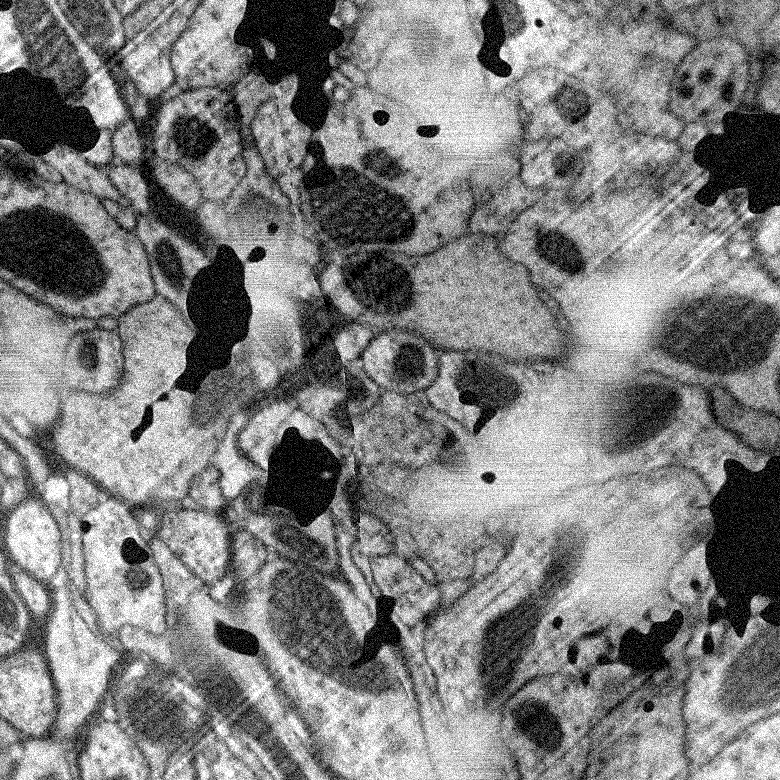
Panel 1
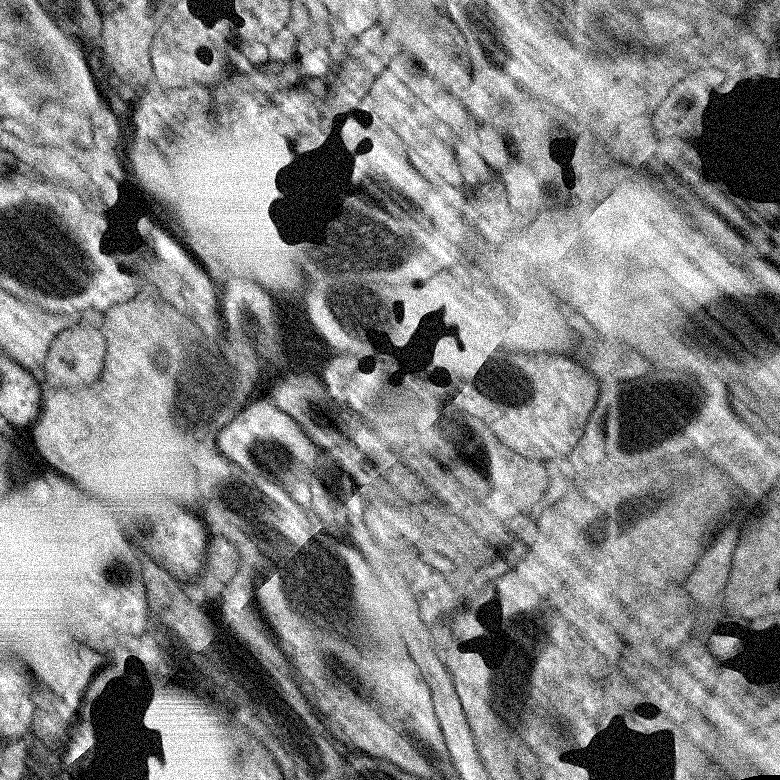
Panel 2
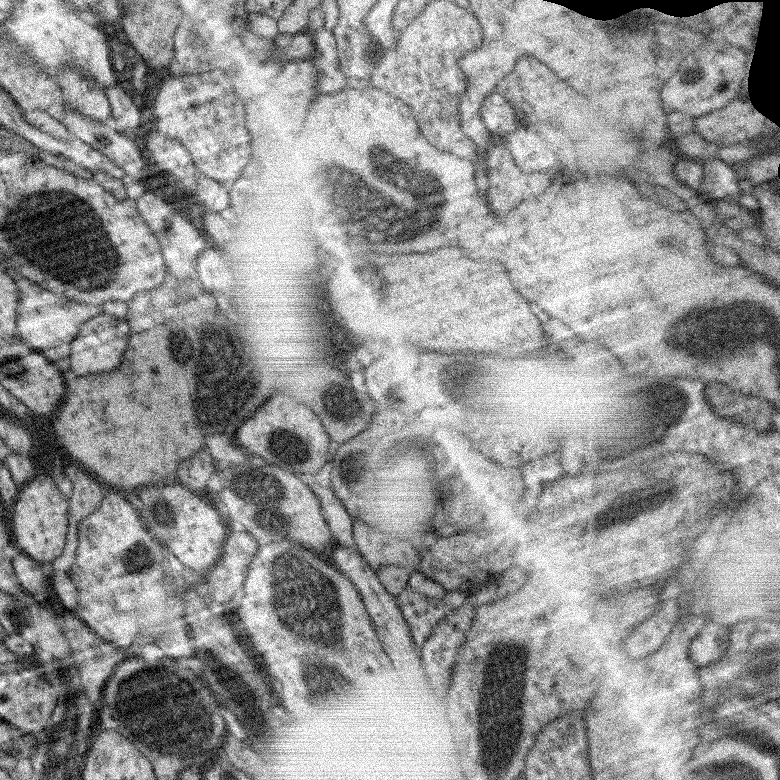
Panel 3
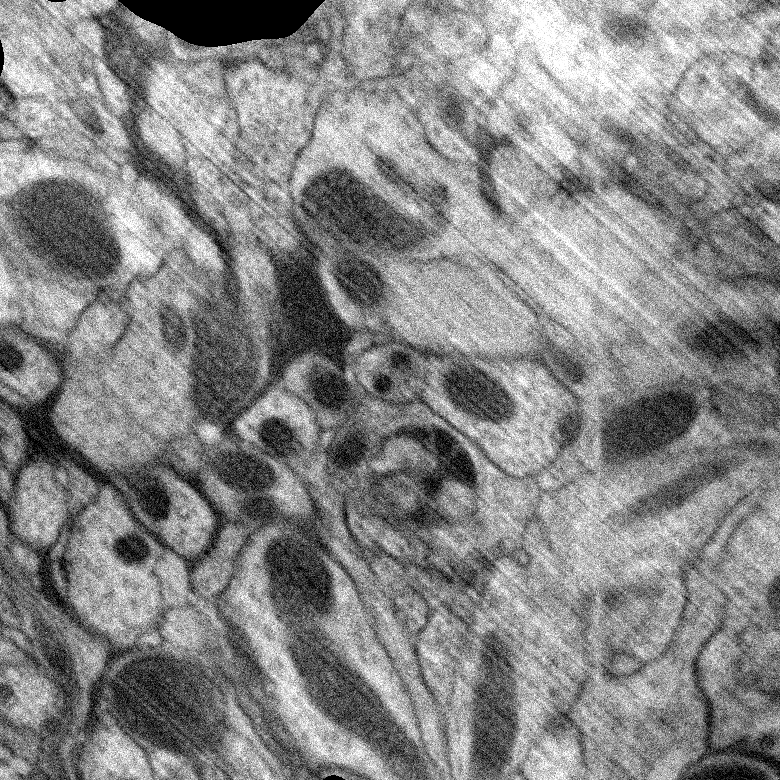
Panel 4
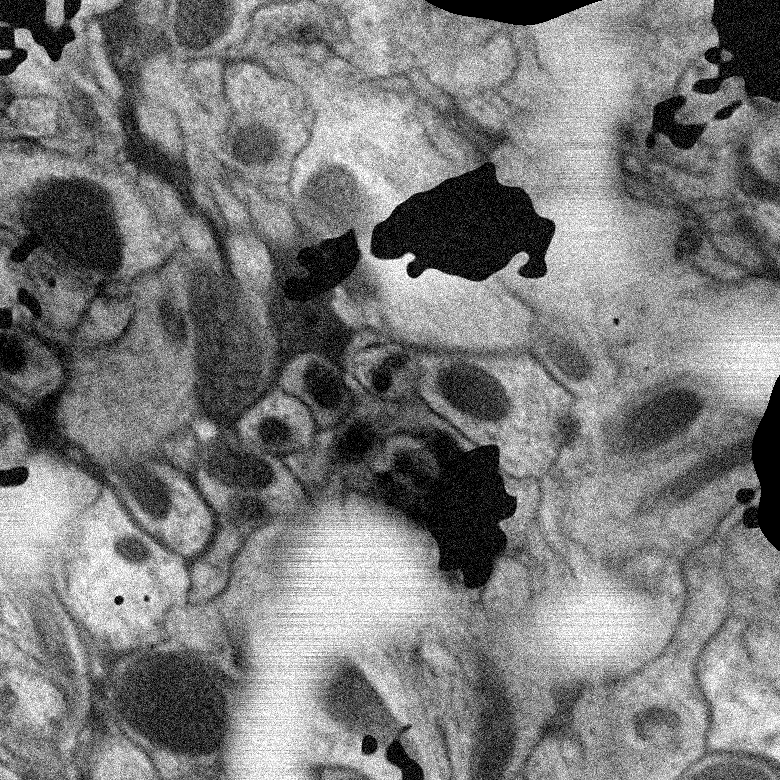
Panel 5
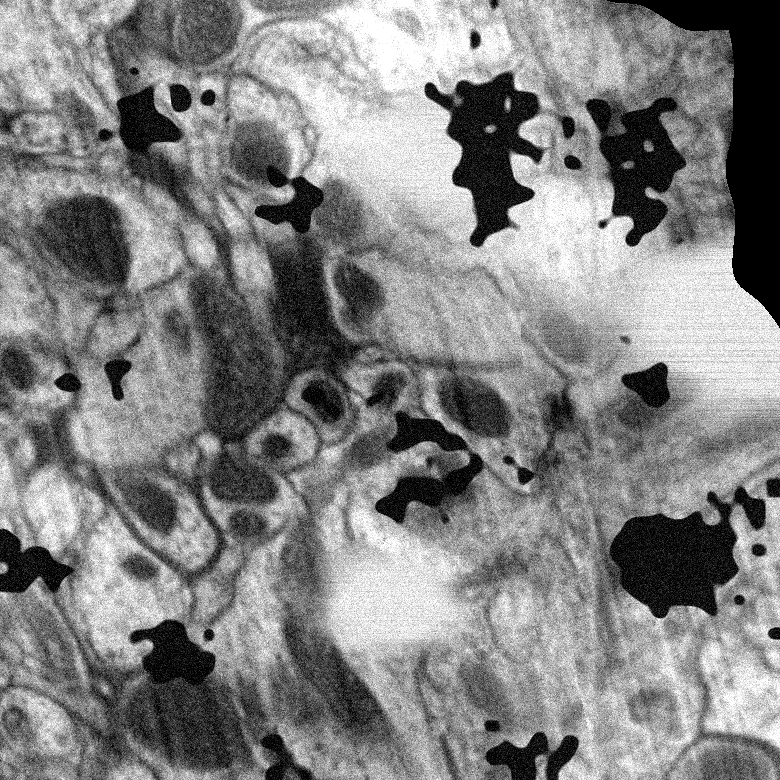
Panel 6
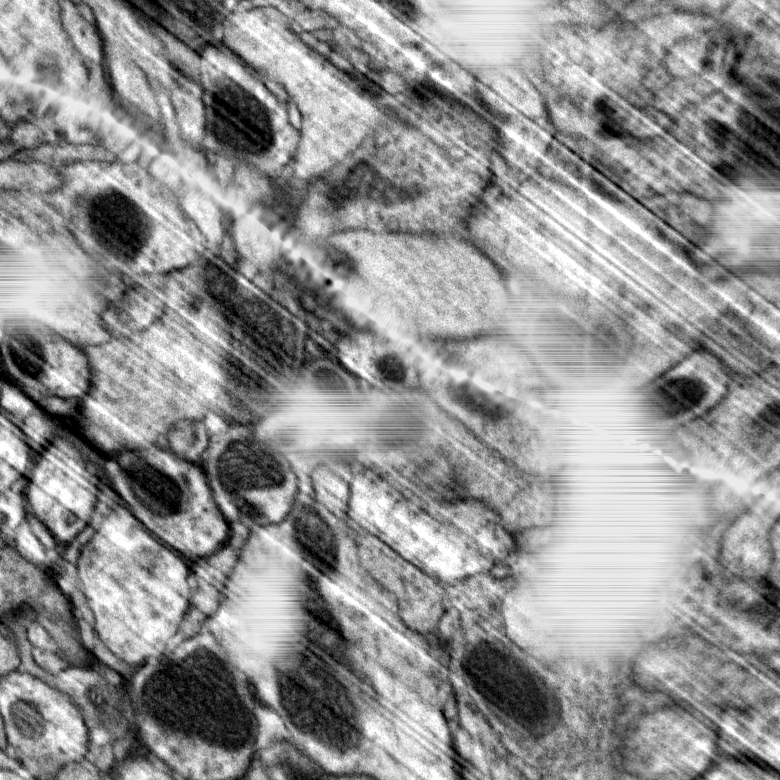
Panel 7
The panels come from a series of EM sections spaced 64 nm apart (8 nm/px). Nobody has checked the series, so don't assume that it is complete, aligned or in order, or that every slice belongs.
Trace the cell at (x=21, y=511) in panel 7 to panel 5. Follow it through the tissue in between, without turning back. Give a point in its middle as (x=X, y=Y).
(x=59, y=646)

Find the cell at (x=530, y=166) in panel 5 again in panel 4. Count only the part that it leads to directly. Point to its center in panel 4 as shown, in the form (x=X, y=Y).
(x=513, y=186)

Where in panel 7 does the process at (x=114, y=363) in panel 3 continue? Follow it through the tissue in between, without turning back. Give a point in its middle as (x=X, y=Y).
(x=145, y=305)

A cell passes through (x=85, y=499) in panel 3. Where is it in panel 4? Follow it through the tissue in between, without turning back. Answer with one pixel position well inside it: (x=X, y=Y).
(x=84, y=489)

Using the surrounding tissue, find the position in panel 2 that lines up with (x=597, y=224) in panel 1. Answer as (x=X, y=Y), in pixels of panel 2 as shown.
(x=616, y=222)

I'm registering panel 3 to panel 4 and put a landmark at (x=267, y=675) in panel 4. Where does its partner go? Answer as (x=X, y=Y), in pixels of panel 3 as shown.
(x=273, y=685)

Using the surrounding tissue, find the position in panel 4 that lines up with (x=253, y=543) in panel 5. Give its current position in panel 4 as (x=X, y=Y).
(x=253, y=543)

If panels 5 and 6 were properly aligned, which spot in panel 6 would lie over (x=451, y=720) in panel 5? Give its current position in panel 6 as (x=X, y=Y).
(x=456, y=737)

